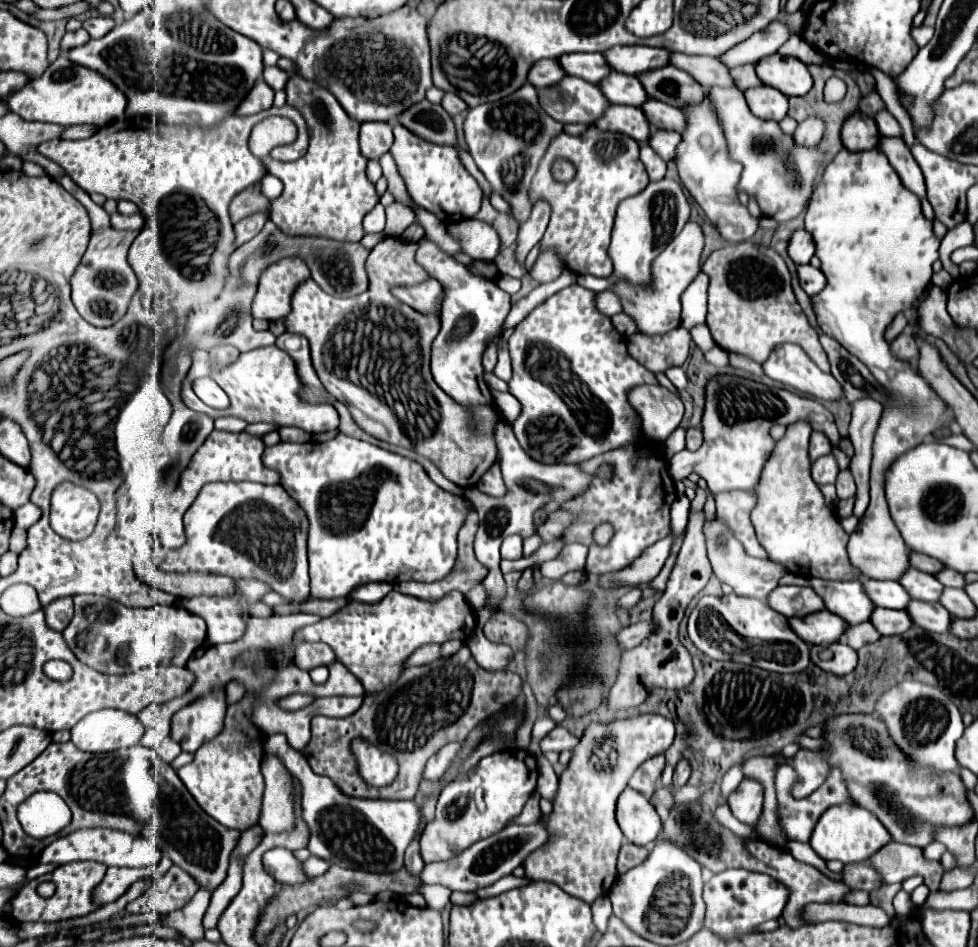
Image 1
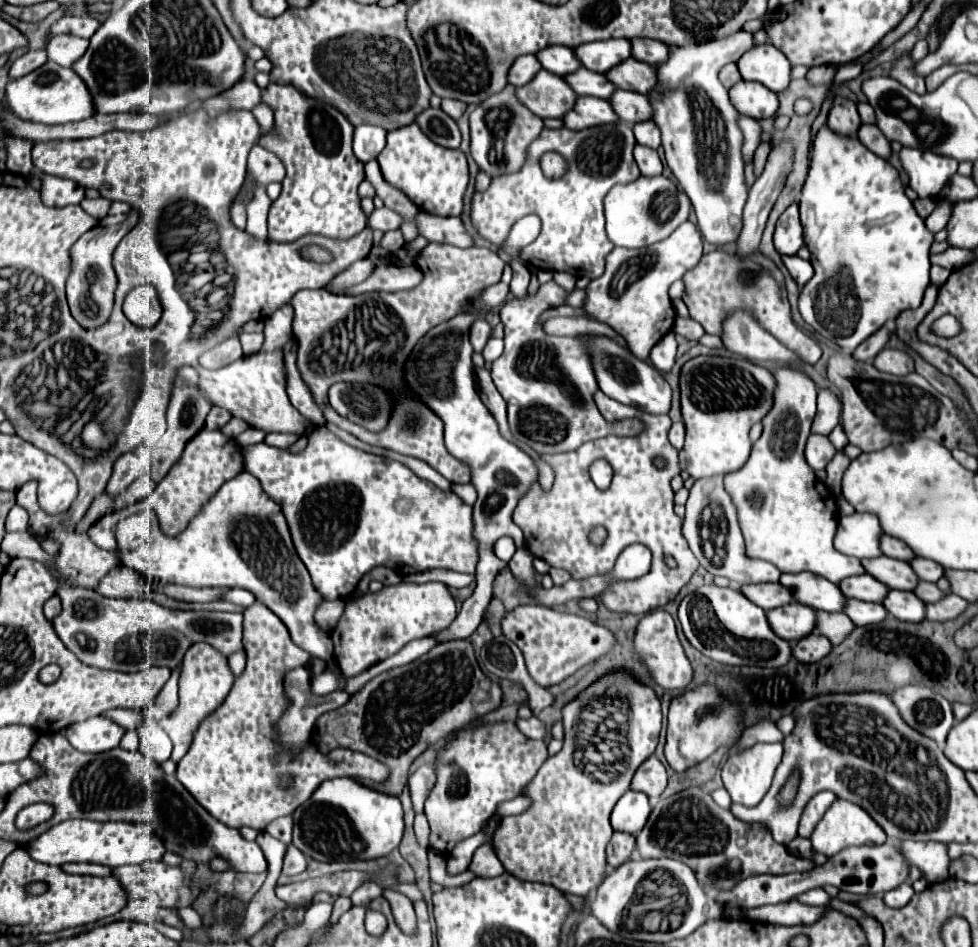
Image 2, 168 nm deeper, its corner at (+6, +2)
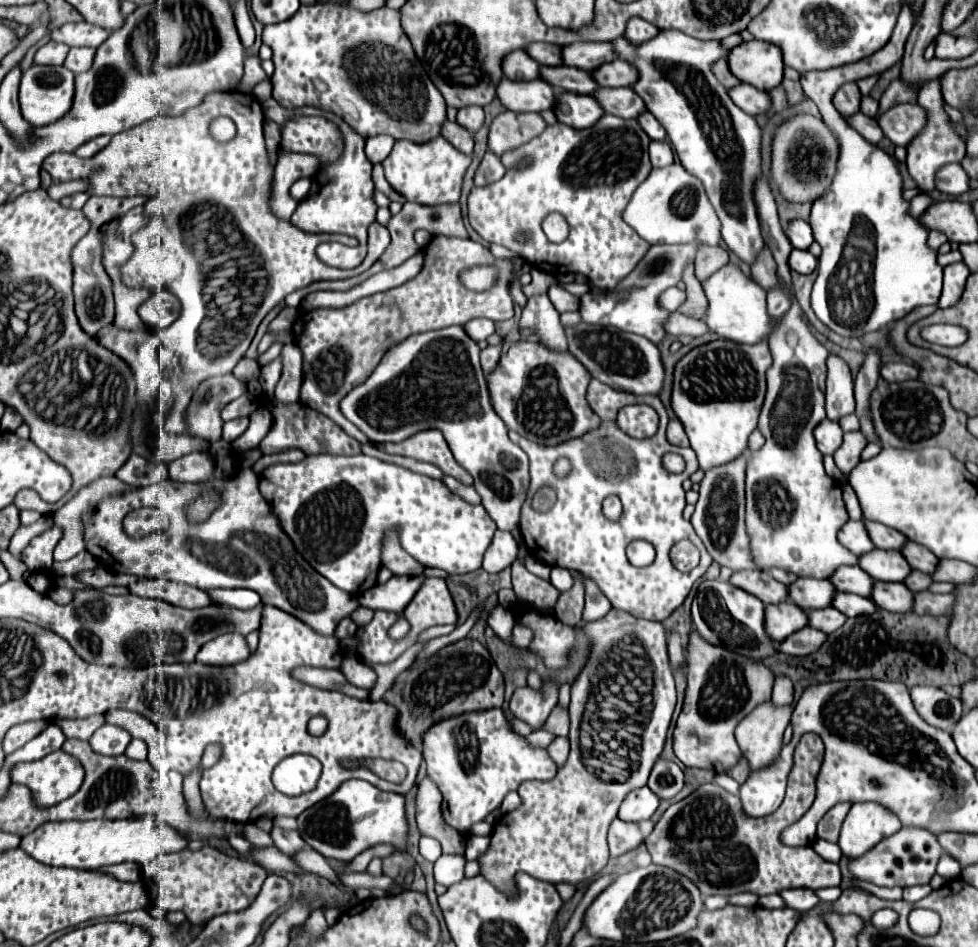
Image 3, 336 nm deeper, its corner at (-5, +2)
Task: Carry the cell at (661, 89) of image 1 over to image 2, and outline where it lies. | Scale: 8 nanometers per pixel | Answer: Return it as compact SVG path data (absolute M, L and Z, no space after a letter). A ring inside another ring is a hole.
M634 58L618 64L618 68L612 68L606 72L610 82L614 82L620 90L634 90L640 94L650 94L658 86L658 72L652 64L638 62Z

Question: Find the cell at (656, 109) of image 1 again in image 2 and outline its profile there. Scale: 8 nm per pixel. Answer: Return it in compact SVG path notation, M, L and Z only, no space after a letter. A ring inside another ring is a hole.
M618 90L610 98L610 104L614 106L614 112L620 116L620 120L628 122L628 124L638 124L638 122L646 122L646 120L654 118L654 108L652 108L648 96L644 96L640 92Z

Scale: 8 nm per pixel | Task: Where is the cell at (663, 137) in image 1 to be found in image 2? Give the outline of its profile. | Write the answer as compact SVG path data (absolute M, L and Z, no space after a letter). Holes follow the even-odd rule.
M650 120L650 122L638 122L634 126L634 136L636 136L636 142L642 144L642 146L648 146L652 150L658 150L660 148L660 132L658 132L658 126Z

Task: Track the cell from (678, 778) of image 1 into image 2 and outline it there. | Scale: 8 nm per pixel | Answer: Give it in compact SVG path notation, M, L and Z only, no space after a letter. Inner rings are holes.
M700 686L694 692L684 692L672 700L668 712L666 760L672 770L684 772L690 766L706 760L720 746L732 746L740 738L740 716L734 706L722 700L720 692L710 686Z

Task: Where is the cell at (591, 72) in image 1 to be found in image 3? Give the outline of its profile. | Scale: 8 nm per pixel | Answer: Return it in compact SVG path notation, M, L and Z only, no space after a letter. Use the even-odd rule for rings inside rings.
M529 44L529 48L525 48L529 52L529 56L533 56L539 64L543 66L559 66L561 62L561 48L557 48L555 44Z

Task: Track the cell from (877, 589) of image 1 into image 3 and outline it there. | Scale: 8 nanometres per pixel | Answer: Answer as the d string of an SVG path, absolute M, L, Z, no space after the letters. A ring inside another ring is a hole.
M841 566L837 568L837 572L833 572L833 576L829 576L833 580L833 586L839 592L851 592L851 594L859 594L863 598L871 596L873 590L873 578L863 572L859 566Z

